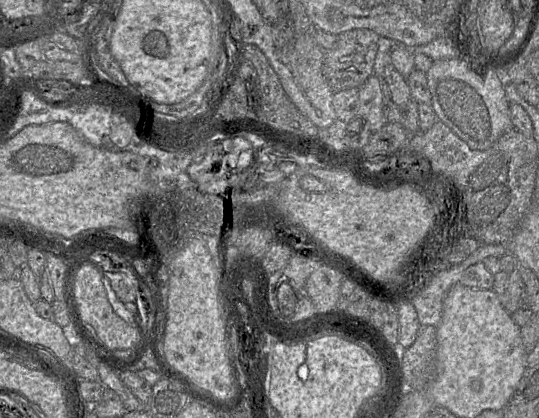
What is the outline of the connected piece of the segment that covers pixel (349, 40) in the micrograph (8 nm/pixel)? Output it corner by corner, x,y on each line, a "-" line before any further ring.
353,29
337,35
334,48
325,51
323,58
323,75
334,93
359,88
373,74
378,39
369,29

